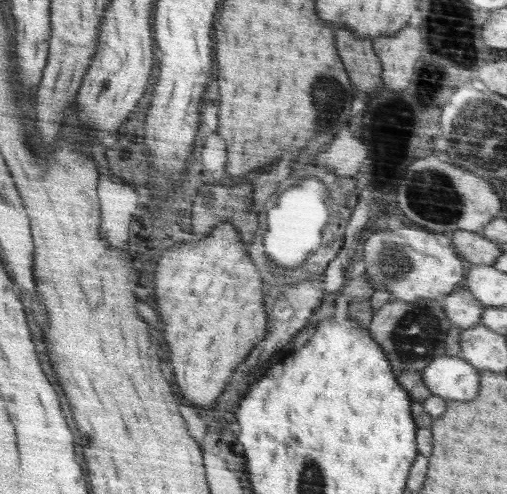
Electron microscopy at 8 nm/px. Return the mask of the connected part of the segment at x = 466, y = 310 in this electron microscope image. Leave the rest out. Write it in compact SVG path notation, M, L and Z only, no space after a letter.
M459 287L453 294L444 298L444 309L452 327L472 328L483 319L485 306L476 295L471 294L465 287Z

